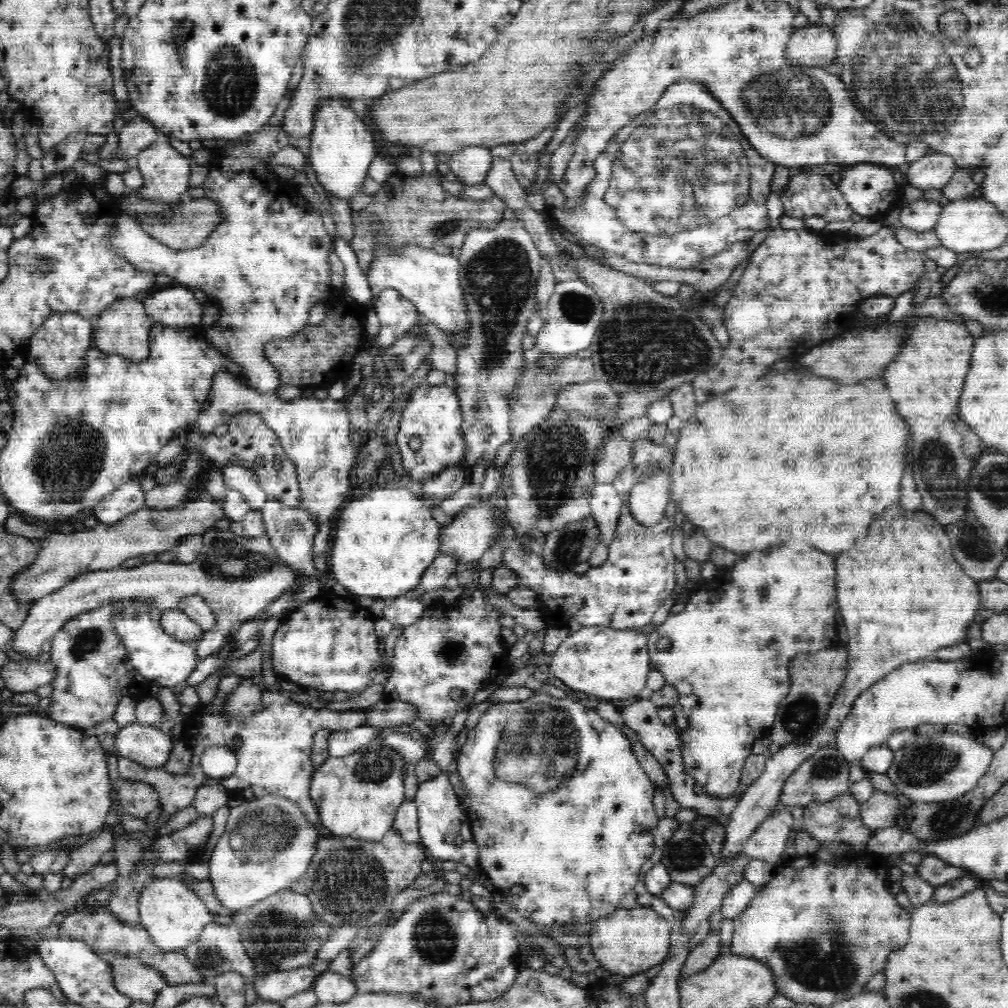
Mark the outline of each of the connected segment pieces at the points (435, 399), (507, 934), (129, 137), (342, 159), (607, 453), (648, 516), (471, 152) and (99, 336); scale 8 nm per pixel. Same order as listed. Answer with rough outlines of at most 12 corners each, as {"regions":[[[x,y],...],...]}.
{"regions":[[[445,384],[416,386],[397,447],[422,483],[463,460],[459,398]],[[449,892],[414,899],[359,992],[441,1007],[504,997],[516,930]],[[140,115],[125,123],[118,156],[134,156],[157,141],[168,142]],[[347,97],[320,102],[307,155],[317,181],[362,194],[374,131]],[[617,432],[597,450],[596,483],[630,462],[632,440]],[[661,468],[633,486],[626,507],[635,523],[664,518],[670,476]],[[468,146],[447,164],[464,186],[484,183],[494,160]],[[121,299],[93,319],[93,344],[139,363],[155,323]]]}

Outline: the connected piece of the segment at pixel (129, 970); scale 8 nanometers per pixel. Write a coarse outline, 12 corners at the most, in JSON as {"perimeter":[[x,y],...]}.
{"perimeter":[[96,952],[113,971],[114,987],[152,1005],[168,985],[136,957]]}

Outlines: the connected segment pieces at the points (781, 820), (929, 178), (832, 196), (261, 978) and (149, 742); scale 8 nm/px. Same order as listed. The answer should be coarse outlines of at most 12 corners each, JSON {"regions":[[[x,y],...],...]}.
{"regions":[[[790,811],[769,815],[744,854],[777,864],[796,824]],[[935,152],[910,163],[908,184],[925,190],[946,186],[958,169]],[[798,170],[779,191],[784,214],[826,222],[854,209],[826,174]],[[312,966],[257,974],[258,998],[284,1001],[312,988]],[[138,722],[119,727],[120,757],[163,767],[176,740]]]}

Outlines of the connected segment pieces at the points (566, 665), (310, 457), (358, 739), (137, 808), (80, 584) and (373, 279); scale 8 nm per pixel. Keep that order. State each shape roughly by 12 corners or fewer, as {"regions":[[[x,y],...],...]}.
{"regions":[[[571,632],[549,672],[580,696],[646,693],[648,635]],[[218,370],[191,429],[257,412],[324,525],[354,495],[344,401],[284,401]],[[384,728],[330,731],[330,757],[367,749]],[[122,780],[117,794],[122,812],[144,819],[159,807],[147,782]],[[211,529],[191,564],[90,571],[34,601],[11,646],[38,656],[70,618],[198,594],[217,653],[243,623],[307,580],[266,534]],[[379,244],[372,302],[396,289],[462,349],[471,317],[458,258]]]}

